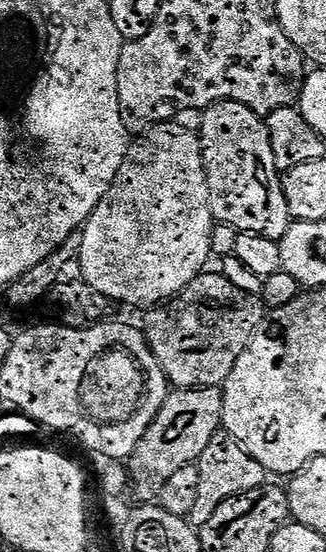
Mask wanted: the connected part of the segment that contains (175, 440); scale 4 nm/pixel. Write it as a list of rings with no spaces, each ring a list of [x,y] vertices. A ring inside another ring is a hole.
[[[199,386],[196,390],[172,389],[167,395],[161,412],[157,412],[153,424],[149,424],[145,436],[141,436],[141,444],[137,444],[137,448],[131,453],[129,459],[129,482],[133,490],[135,486],[135,494],[140,498],[138,501],[143,504],[154,503],[172,476],[176,475],[181,468],[196,465],[201,452],[205,452],[205,448],[209,448],[213,436],[220,433],[222,424],[223,392],[220,387]]]

